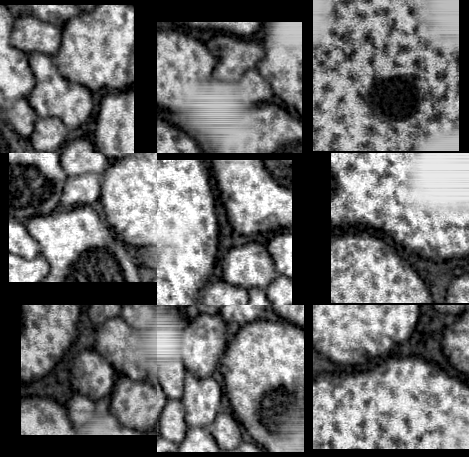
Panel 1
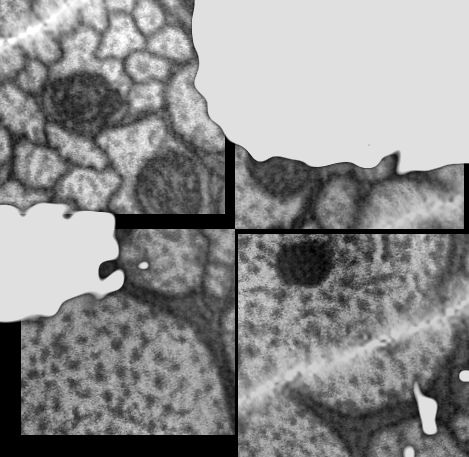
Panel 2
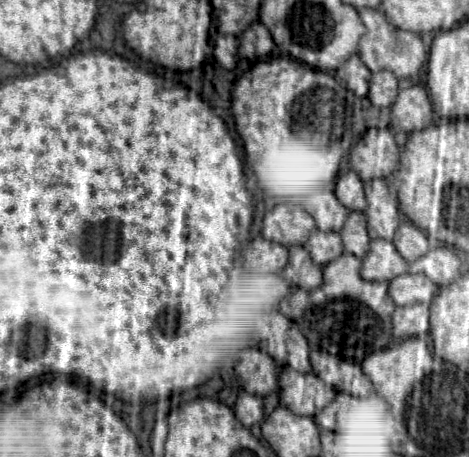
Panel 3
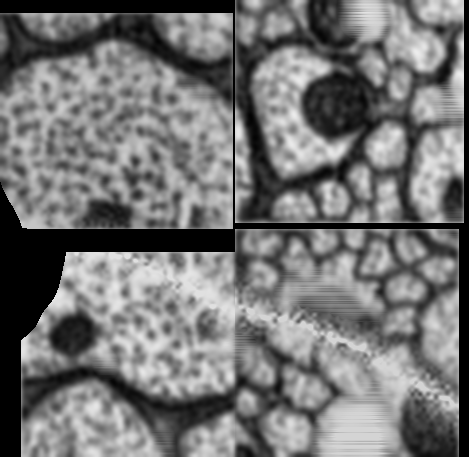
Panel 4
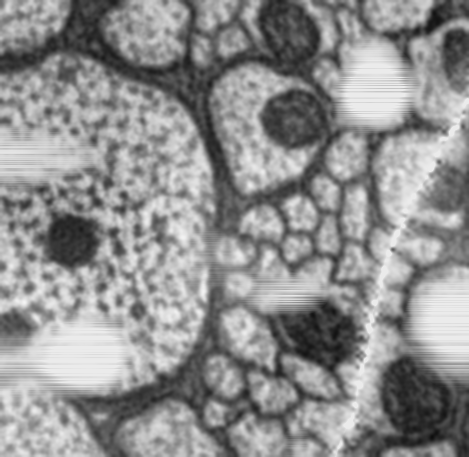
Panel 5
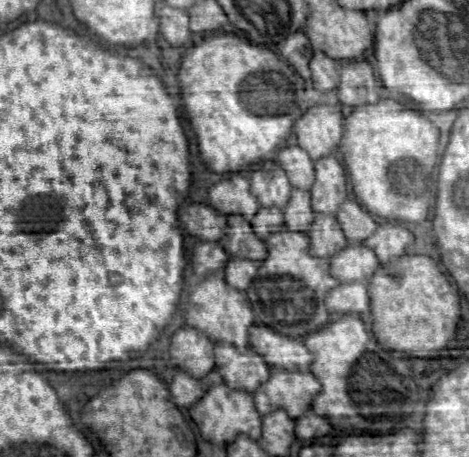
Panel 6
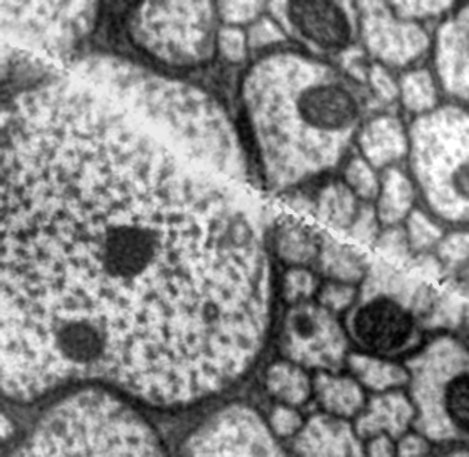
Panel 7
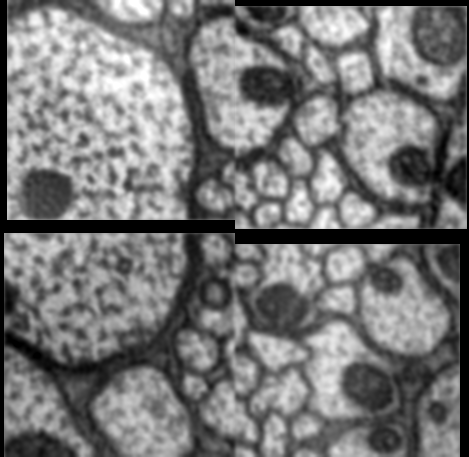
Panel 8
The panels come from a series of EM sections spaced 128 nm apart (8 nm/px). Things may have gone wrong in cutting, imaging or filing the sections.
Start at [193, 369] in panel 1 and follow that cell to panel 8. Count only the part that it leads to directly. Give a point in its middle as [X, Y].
[318, 122]

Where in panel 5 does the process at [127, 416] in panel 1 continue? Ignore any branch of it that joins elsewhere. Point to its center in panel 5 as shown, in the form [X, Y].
[274, 395]

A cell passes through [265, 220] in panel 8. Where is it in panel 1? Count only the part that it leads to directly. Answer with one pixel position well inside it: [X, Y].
[285, 292]

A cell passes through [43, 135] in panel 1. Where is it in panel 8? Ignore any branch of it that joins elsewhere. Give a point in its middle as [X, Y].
[316, 62]

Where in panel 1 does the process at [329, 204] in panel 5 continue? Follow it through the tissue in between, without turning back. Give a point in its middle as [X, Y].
[171, 374]

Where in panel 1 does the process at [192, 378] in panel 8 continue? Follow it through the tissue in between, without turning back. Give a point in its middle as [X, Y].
[81, 411]

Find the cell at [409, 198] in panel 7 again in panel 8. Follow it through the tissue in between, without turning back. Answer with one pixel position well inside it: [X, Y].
[329, 182]

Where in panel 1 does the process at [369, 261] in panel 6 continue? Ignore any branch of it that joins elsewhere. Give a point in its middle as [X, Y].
[77, 160]

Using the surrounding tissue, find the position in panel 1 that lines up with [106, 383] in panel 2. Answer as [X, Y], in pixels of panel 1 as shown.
[418, 15]

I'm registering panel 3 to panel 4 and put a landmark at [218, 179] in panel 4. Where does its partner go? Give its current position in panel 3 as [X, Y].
[207, 182]

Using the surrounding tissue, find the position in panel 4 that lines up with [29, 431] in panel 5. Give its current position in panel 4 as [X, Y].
[93, 431]

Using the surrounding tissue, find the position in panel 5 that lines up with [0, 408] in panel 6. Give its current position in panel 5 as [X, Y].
[34, 433]

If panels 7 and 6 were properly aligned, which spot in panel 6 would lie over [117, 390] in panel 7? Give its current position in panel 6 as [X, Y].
[23, 350]

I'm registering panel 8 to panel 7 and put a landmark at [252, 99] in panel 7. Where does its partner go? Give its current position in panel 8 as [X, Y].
[196, 62]

